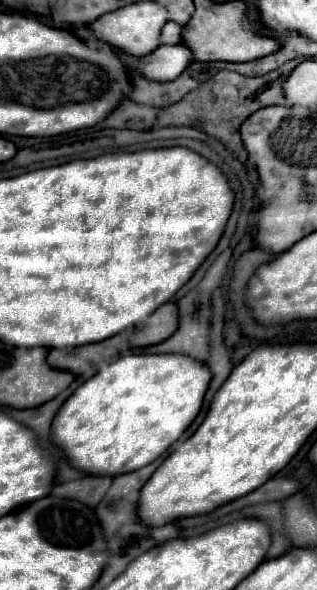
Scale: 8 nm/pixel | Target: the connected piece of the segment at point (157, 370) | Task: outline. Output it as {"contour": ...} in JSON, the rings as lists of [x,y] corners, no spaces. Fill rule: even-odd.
{"contour":[[[140,354],[124,356],[104,368],[100,368],[92,378],[82,382],[74,394],[60,406],[52,420],[50,440],[68,458],[70,466],[82,470],[90,476],[118,476],[134,472],[150,462],[154,462],[162,452],[166,452],[182,432],[192,424],[202,408],[202,400],[212,374],[210,370],[180,354]]]}

